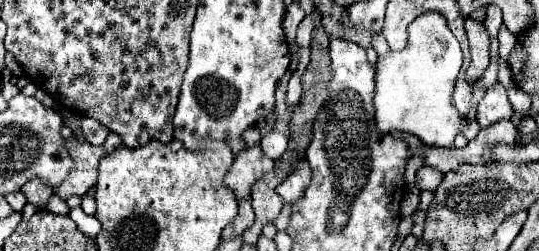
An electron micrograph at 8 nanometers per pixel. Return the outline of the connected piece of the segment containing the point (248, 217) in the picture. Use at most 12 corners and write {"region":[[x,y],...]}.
{"region":[[252,198],[240,200],[238,216],[234,218],[234,234],[242,234],[252,226]]}

